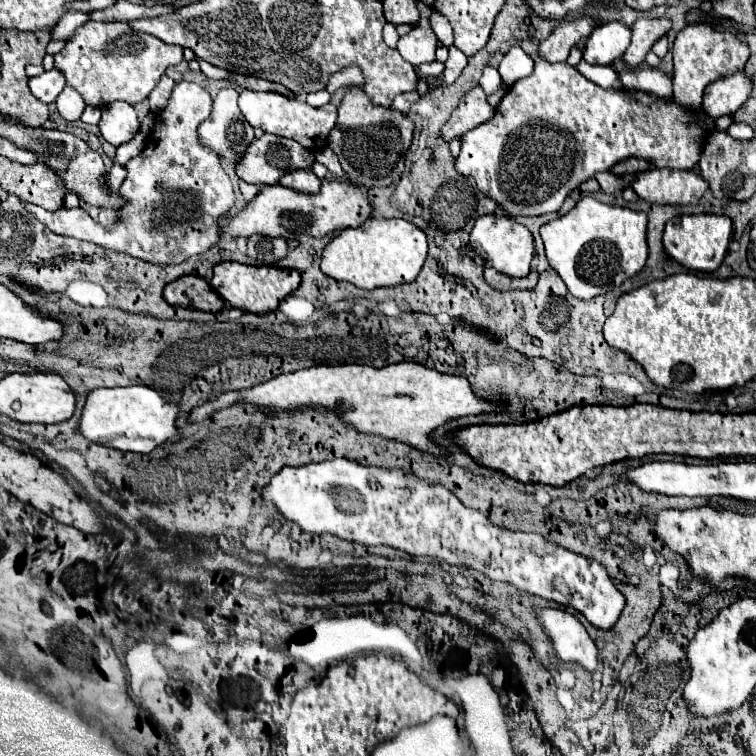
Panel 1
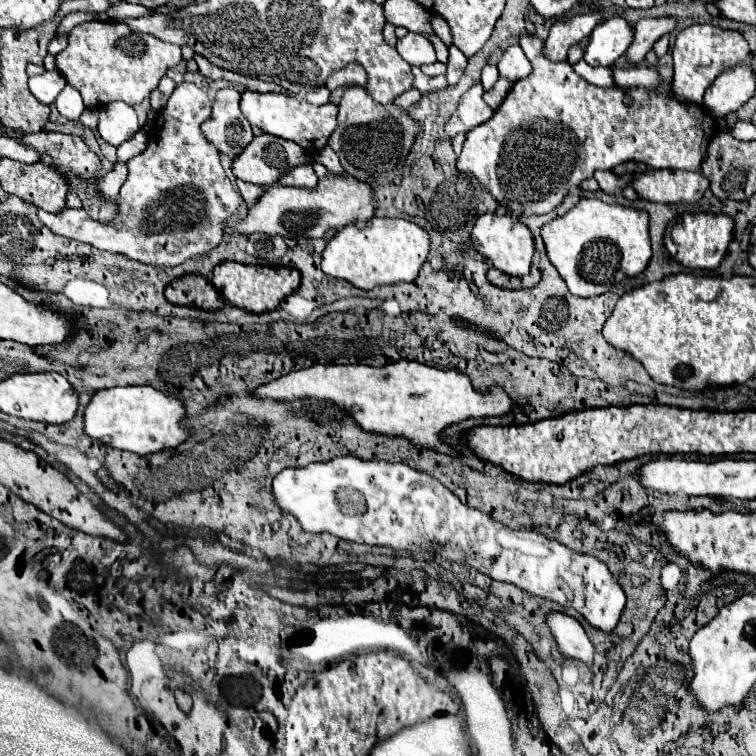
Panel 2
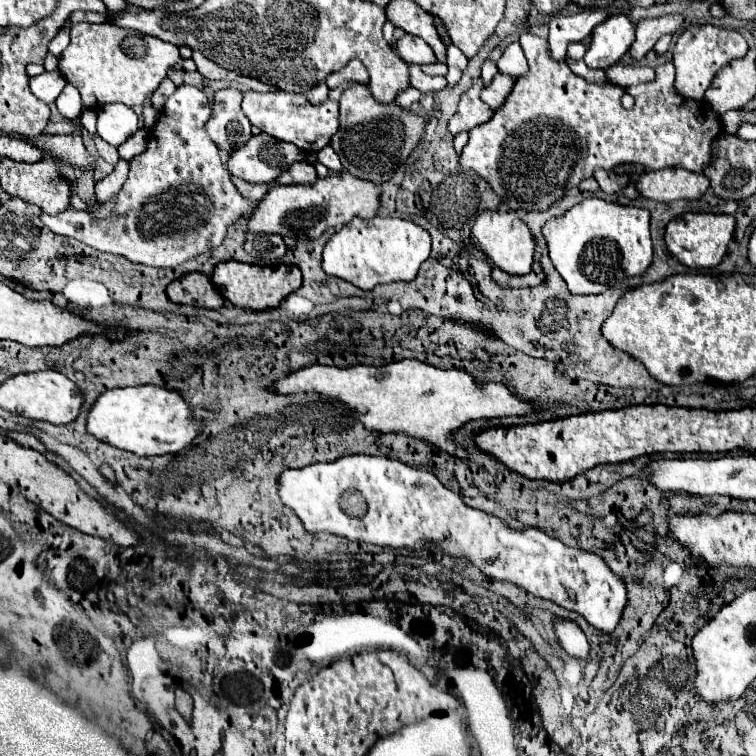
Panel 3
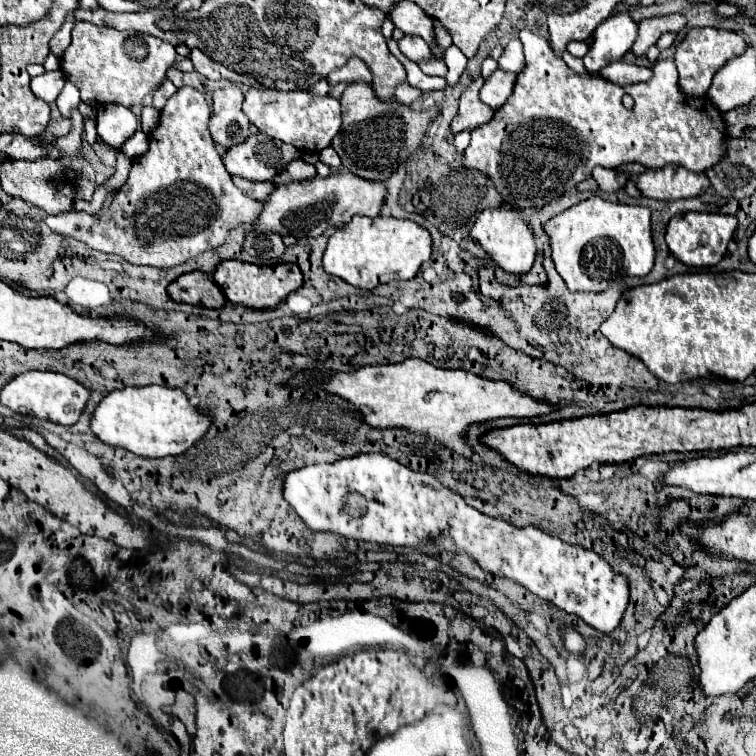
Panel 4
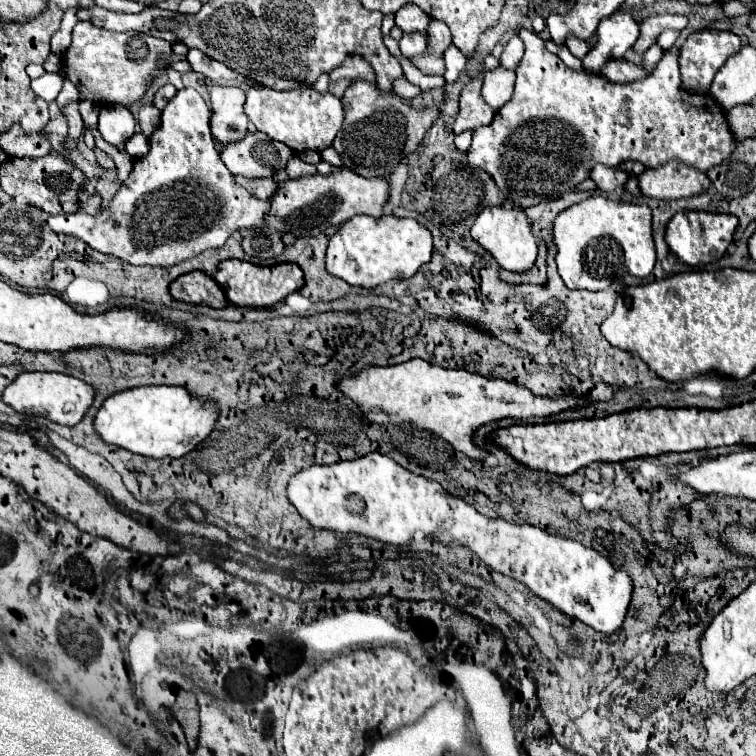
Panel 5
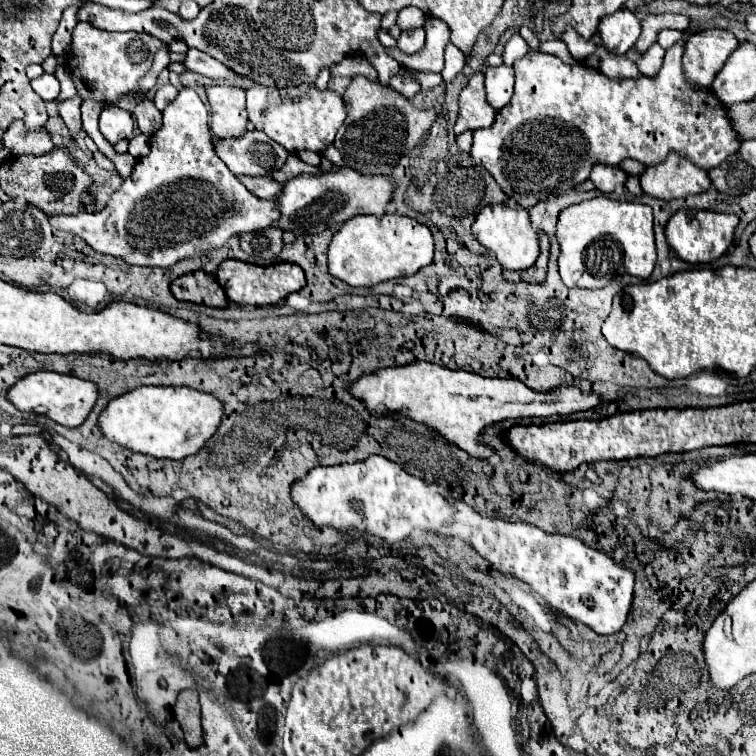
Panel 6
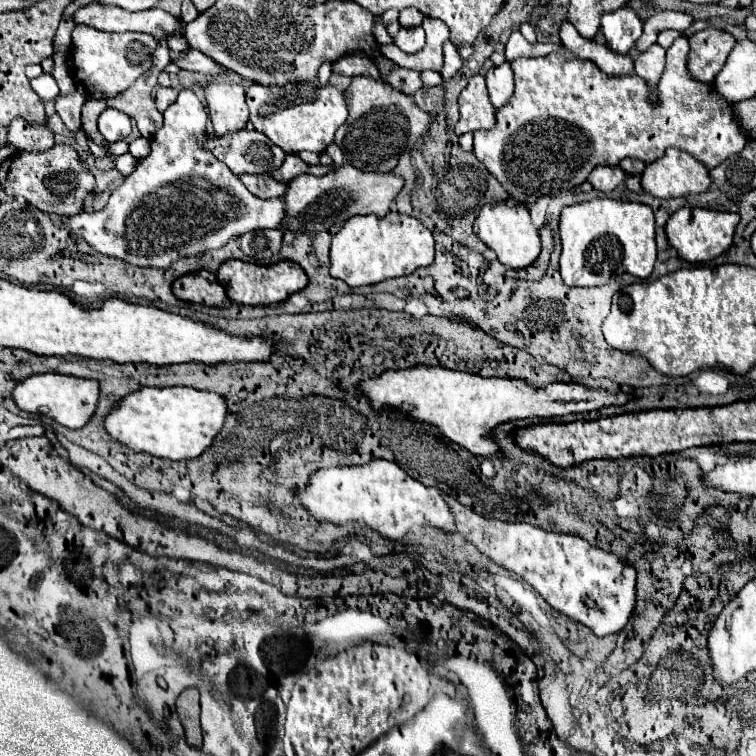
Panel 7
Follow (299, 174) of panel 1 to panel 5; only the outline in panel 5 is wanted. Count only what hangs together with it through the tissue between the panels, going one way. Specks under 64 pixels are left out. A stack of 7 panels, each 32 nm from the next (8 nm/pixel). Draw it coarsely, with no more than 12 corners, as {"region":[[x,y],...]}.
{"region":[[298,156],[288,160],[286,168],[272,176],[278,184],[286,180],[316,174],[316,166]]}

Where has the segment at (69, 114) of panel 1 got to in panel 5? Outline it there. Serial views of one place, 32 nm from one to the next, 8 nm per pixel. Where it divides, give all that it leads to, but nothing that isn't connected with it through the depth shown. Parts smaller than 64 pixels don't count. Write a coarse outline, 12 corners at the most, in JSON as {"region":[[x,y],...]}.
{"region":[[60,68],[64,84],[58,94],[58,106],[78,100],[78,88],[66,78],[66,72]]}

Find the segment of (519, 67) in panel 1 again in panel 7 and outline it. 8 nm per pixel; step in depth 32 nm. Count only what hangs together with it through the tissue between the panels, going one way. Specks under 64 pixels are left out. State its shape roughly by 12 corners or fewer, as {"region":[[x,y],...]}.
{"region":[[514,30],[506,58],[538,58],[565,49],[562,43],[532,44]]}

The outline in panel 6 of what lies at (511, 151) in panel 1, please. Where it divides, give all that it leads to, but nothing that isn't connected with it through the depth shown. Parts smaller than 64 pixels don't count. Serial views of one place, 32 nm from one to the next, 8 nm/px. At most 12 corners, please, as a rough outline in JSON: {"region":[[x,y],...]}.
{"region":[[536,52],[470,152],[530,208],[594,164],[740,150],[682,72],[612,80]]}

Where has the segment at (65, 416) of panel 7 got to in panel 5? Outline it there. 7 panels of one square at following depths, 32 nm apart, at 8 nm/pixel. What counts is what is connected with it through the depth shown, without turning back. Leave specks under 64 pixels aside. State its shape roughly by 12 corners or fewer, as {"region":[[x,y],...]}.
{"region":[[24,372],[4,390],[22,414],[76,426],[96,394],[58,372]]}

